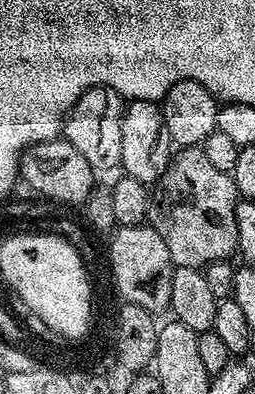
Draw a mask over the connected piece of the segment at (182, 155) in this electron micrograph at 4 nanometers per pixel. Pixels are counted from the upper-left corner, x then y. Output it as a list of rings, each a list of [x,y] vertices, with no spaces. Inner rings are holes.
[[[184,146],[168,161],[168,169],[160,175],[150,192],[148,220],[151,227],[162,234],[166,250],[177,268],[199,268],[235,257],[238,252],[238,222],[236,221],[236,202],[238,193],[231,175],[218,170],[206,158],[203,147]]]

